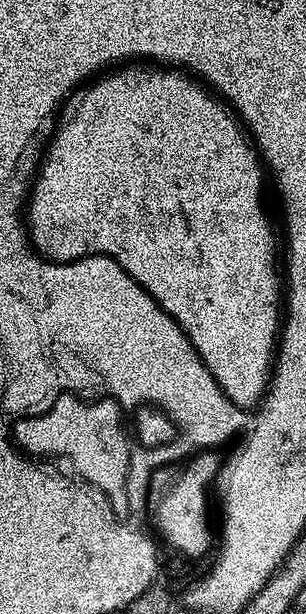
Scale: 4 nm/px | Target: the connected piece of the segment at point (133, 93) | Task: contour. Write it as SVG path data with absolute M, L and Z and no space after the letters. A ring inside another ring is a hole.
M136 66L121 67L124 68L121 72L109 71L107 74L93 79L87 87L81 86L77 88L75 93L64 101L62 111L58 116L58 127L45 151L43 161L34 177L34 183L30 188L30 199L26 204L26 228L30 233L32 246L41 256L53 262L71 262L73 260L81 260L84 256L108 256L111 260L116 260L134 279L139 280L140 283L144 285L145 290L158 302L160 309L168 315L169 321L178 325L188 336L188 341L194 346L194 350L199 350L199 348L216 348L216 356L220 356L220 360L228 360L228 356L224 356L224 352L220 352L220 348L232 348L232 352L236 352L236 348L269 348L272 353L275 353L278 348L278 333L282 328L282 272L281 269L280 272L276 269L276 232L272 229L272 220L268 217L267 210L264 209L264 176L266 180L265 165L262 163L257 149L250 143L249 137L242 131L237 117L233 115L233 113L229 111L229 109L225 107L225 105L221 103L207 87L202 86L199 79L193 78L191 75L185 74L180 70L169 70L164 66L140 66L144 68L132 67Z

